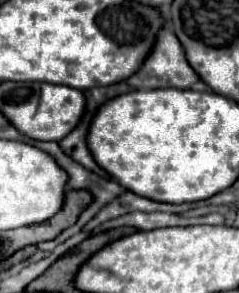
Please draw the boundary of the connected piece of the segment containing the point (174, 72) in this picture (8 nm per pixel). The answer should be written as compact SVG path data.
M166 27L160 33L160 41L152 49L152 57L148 57L142 69L128 79L128 83L136 89L190 89L198 81L198 73L186 61L184 49L178 37Z

